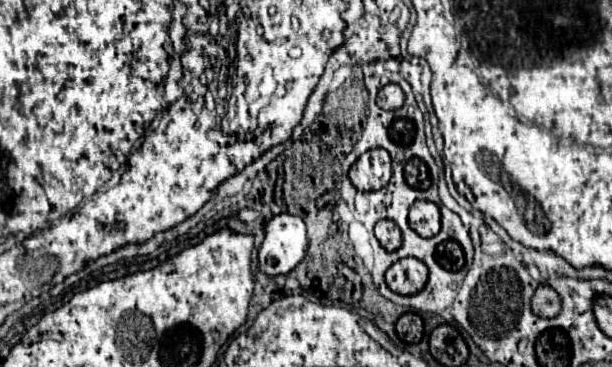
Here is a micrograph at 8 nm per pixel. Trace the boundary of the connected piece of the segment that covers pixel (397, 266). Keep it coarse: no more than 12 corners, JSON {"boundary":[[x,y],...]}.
{"boundary":[[414,257],[386,271],[386,285],[416,295],[428,281],[428,267]]}

